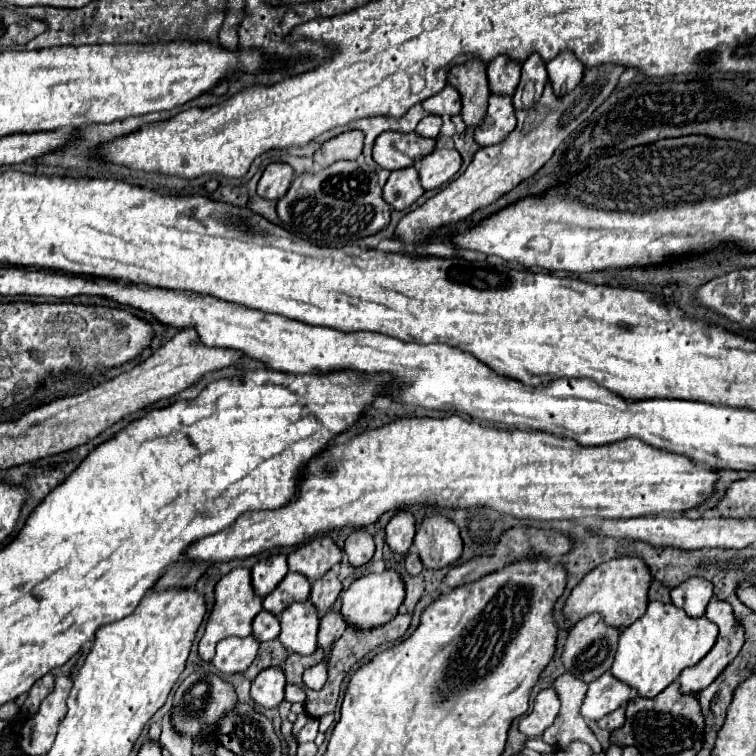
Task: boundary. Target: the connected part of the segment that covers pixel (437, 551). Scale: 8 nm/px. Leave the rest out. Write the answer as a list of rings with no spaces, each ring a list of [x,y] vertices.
[[[442,514],[422,520],[414,544],[426,568],[438,570],[456,562],[462,554],[462,538],[458,526]]]

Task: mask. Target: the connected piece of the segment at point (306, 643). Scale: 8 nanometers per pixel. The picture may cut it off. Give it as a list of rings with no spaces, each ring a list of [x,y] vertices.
[[[294,602],[280,614],[280,642],[284,648],[290,648],[290,652],[296,654],[312,654],[316,646],[316,634],[318,634],[318,622],[320,612],[316,606],[306,602]]]

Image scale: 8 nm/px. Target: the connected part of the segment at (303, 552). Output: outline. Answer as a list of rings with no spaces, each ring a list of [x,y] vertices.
[[[320,536],[312,542],[306,542],[288,554],[290,570],[304,574],[308,580],[316,580],[340,560],[342,560],[342,552],[328,536]]]

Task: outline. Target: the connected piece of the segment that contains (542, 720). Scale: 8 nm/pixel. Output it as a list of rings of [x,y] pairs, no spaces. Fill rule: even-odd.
[[[546,688],[542,690],[532,706],[532,712],[528,716],[522,718],[520,722],[520,732],[534,738],[534,736],[542,736],[542,732],[552,726],[556,714],[560,710],[560,700],[554,692],[554,688]]]

